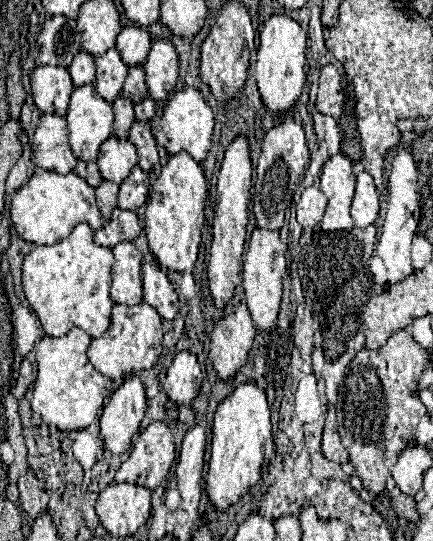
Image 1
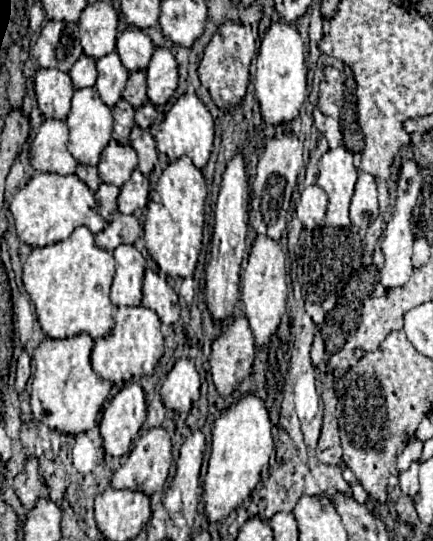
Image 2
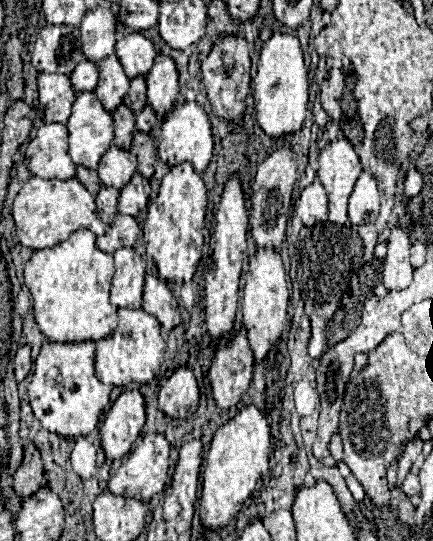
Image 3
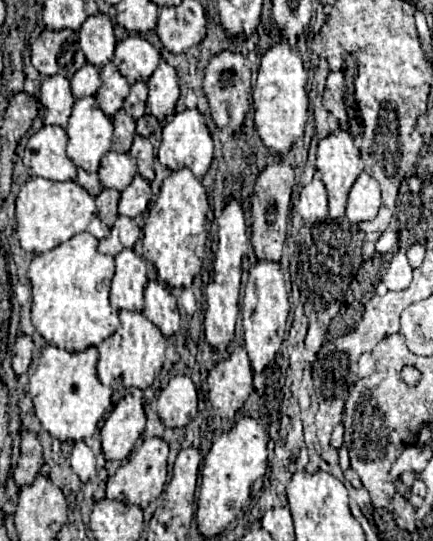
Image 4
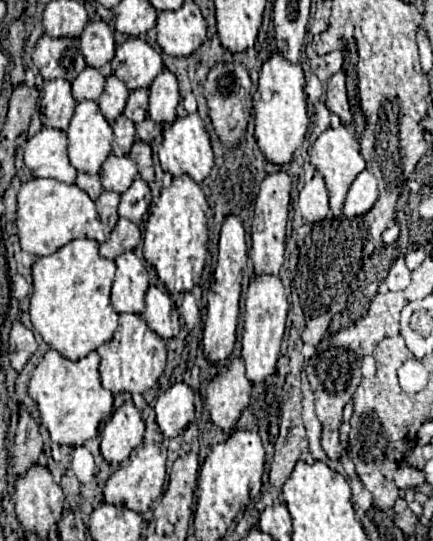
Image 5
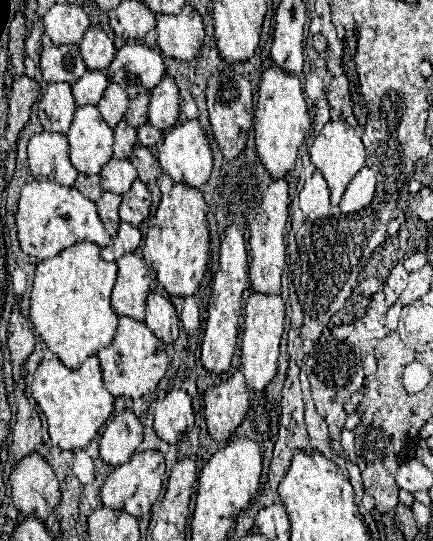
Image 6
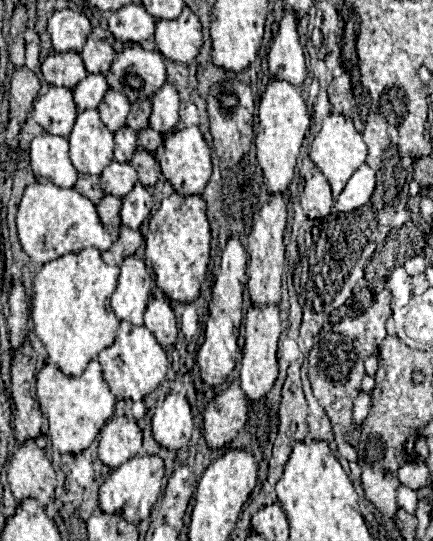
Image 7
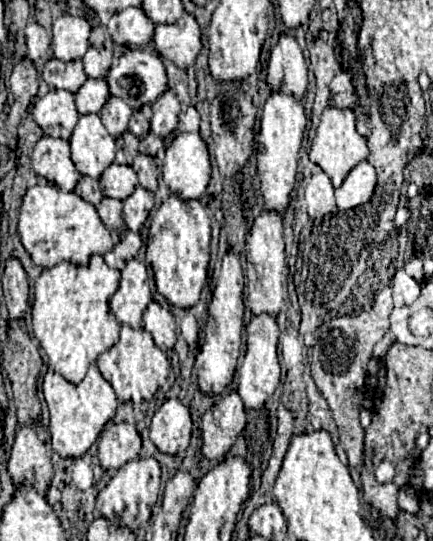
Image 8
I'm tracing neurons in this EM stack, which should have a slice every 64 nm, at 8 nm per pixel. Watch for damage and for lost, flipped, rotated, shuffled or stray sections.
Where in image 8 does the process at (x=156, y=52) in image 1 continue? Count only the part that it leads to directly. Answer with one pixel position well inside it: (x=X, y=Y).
(x=165, y=122)

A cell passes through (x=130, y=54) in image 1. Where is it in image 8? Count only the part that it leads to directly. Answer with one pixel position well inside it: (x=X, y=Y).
(x=139, y=78)

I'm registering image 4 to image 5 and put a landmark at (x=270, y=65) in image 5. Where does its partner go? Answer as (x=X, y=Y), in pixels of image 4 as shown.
(x=270, y=65)

